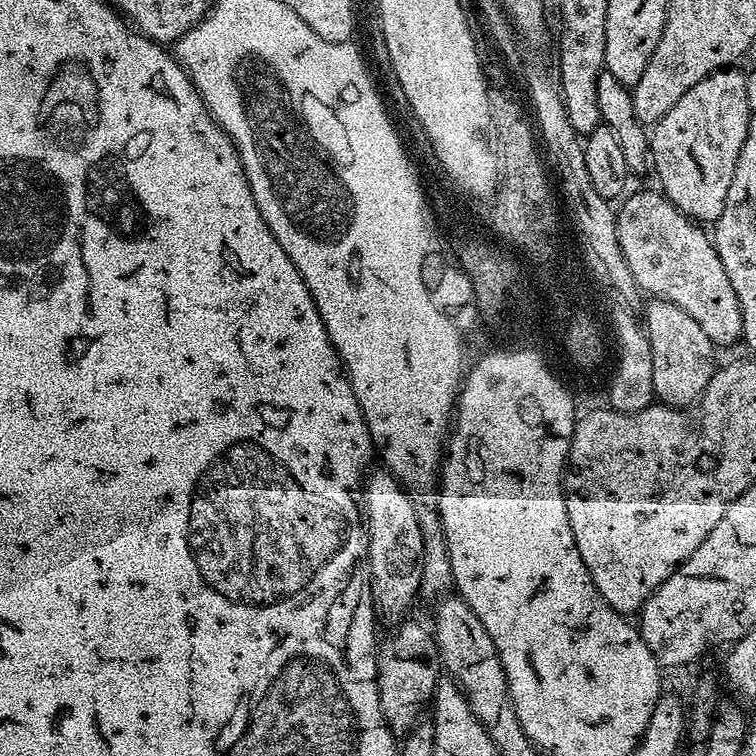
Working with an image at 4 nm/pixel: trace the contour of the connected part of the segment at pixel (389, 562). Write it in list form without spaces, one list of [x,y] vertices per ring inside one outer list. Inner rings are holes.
[[[387,470],[369,471],[362,484],[362,512],[366,517],[368,559],[366,579],[372,595],[372,611],[377,621],[395,626],[409,615],[412,603],[422,592],[424,539],[420,525],[421,513],[403,484]]]

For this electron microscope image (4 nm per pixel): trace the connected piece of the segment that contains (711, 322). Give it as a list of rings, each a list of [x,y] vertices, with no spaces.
[[[659,191],[656,192],[634,193],[624,205],[619,205],[618,215],[616,218],[619,242],[622,246],[622,252],[626,258],[626,262],[630,266],[630,272],[634,274],[634,278],[636,279],[637,289],[639,289],[641,293],[649,292],[647,294],[649,297],[668,300],[682,310],[686,310],[686,314],[690,314],[690,318],[694,318],[694,322],[698,322],[698,326],[702,326],[706,338],[710,338],[713,345],[720,346],[720,344],[732,344],[735,340],[739,341],[744,331],[742,310],[740,309],[738,294],[734,292],[734,286],[730,284],[730,278],[726,276],[726,270],[722,264],[722,258],[718,258],[718,254],[716,253],[716,246],[713,237],[709,235],[709,233],[707,236],[707,234],[700,229],[703,227],[701,227],[699,223],[693,222],[689,217],[685,216],[683,212],[676,209],[675,206],[669,202],[667,196],[661,194]]]

